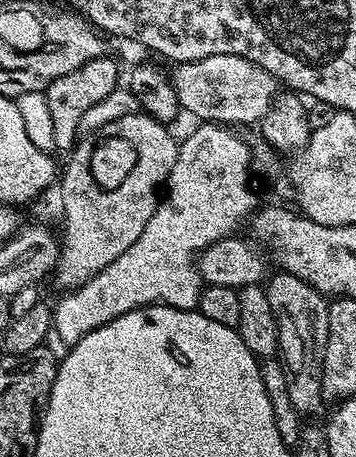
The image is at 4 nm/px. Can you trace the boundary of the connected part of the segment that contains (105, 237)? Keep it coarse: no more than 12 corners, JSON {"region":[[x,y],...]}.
{"region":[[145,114],[77,141],[61,169],[52,280],[79,288],[156,214],[173,159]]}

